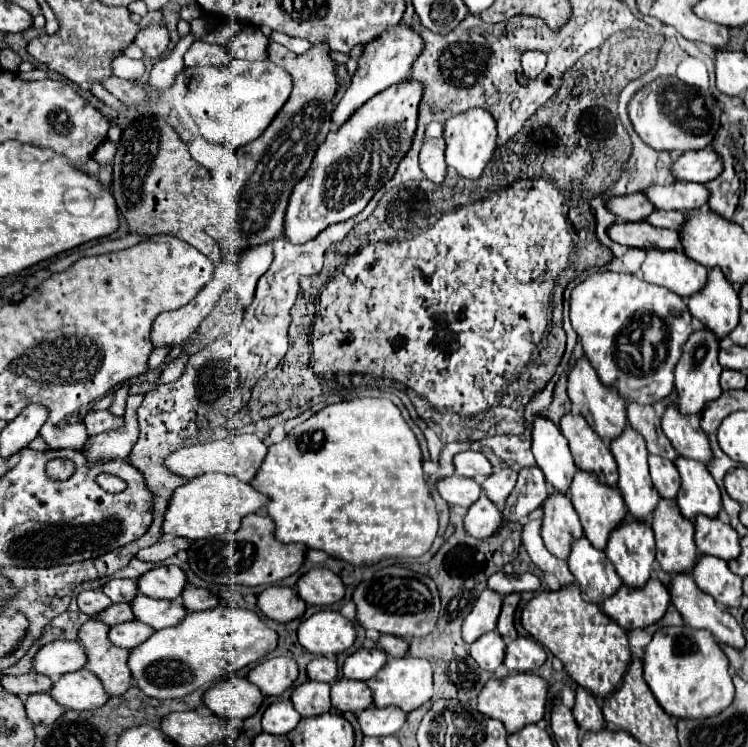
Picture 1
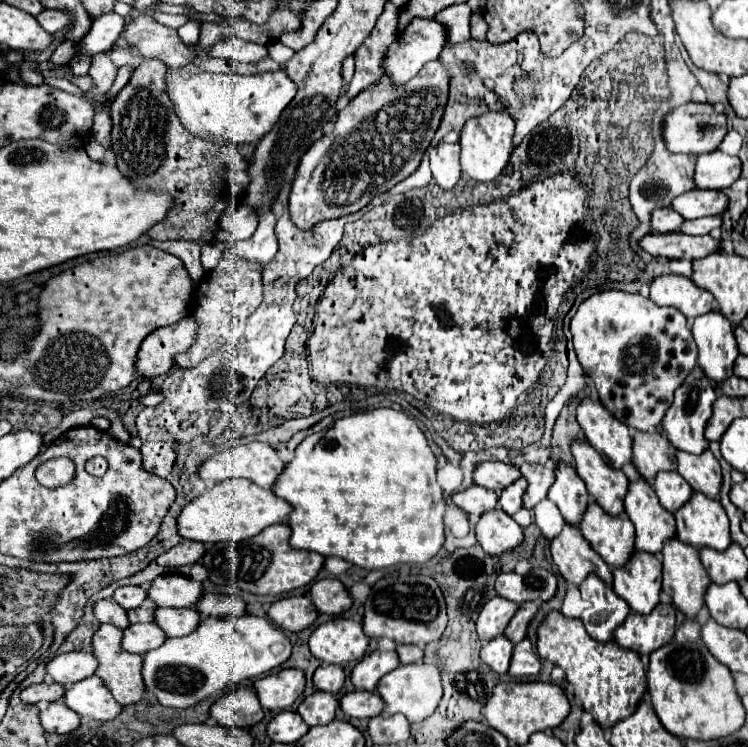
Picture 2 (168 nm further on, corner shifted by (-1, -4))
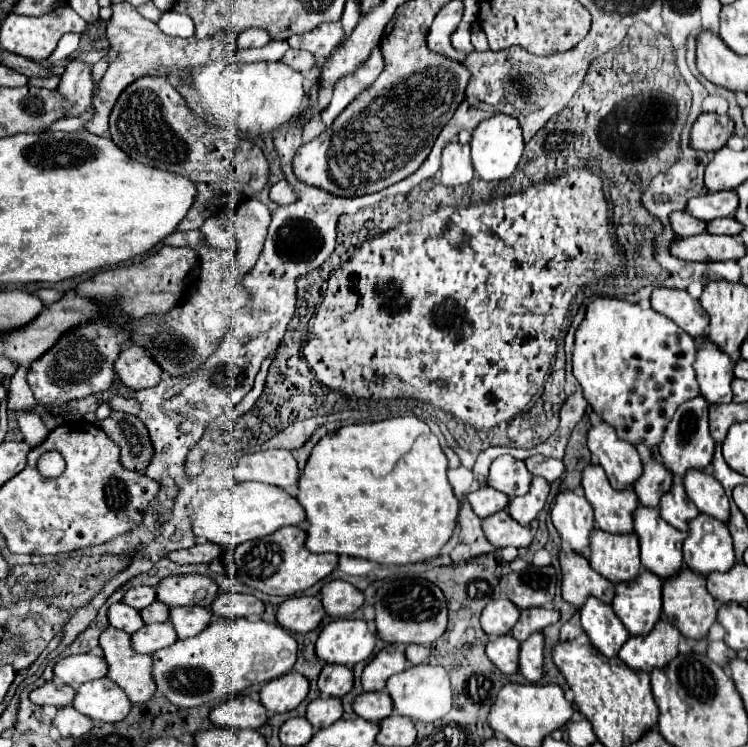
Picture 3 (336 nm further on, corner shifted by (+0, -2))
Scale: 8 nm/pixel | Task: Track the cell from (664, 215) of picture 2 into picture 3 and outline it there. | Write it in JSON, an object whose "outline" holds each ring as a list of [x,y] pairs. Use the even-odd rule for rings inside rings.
{"outline":[[[674,212],[674,214],[670,216],[670,226],[674,228],[674,232],[676,232],[680,238],[696,236],[696,234],[706,232],[706,222],[690,216],[688,212]]]}

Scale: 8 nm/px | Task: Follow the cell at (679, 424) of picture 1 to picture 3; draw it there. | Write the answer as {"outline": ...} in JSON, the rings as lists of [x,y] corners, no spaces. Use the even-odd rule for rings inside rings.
{"outline":[[[688,470],[688,474],[684,476],[684,488],[688,498],[702,514],[708,514],[728,524],[728,518],[730,518],[728,498],[724,494],[722,484],[710,472]]]}

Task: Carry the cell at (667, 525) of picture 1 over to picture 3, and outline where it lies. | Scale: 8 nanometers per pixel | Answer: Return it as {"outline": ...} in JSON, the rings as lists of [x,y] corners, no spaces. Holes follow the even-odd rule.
{"outline":[[[682,568],[680,576],[664,582],[664,590],[662,590],[662,598],[664,598],[664,616],[668,618],[668,622],[672,626],[676,626],[680,630],[680,634],[684,638],[692,638],[692,640],[702,640],[708,636],[710,626],[716,622],[716,612],[718,606],[712,600],[712,596],[708,594],[706,586],[704,586],[704,578],[696,576],[692,570]]]}

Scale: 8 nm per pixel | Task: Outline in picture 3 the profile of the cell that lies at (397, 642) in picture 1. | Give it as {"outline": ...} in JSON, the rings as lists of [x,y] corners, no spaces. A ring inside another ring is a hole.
{"outline":[[[410,644],[408,648],[406,648],[406,656],[408,656],[408,660],[410,660],[410,664],[424,664],[424,662],[428,662],[428,656],[430,656],[430,648],[426,648],[426,646],[420,646],[420,644]]]}

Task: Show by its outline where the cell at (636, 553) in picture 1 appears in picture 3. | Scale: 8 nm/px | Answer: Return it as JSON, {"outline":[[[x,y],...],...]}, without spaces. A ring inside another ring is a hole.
{"outline":[[[642,570],[636,580],[616,586],[612,610],[622,620],[630,636],[646,636],[662,616],[662,582],[652,572]]]}

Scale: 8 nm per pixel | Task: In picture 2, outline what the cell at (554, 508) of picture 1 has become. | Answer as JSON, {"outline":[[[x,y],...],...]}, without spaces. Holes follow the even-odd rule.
{"outline":[[[565,524],[561,534],[551,540],[551,556],[567,582],[581,584],[589,572],[599,574],[605,582],[613,580],[611,568],[593,552],[593,546],[583,538],[579,528],[571,524]]]}

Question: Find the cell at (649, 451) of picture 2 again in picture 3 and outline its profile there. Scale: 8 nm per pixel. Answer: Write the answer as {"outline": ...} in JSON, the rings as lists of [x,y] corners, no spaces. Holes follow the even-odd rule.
{"outline":[[[650,458],[648,464],[644,464],[644,474],[634,486],[634,492],[638,496],[640,506],[646,508],[658,508],[662,494],[672,486],[672,474],[662,466],[658,458]]]}

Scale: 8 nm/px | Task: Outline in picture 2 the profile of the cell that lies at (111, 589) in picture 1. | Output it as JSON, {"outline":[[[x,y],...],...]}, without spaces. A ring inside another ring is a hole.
{"outline":[[[123,586],[123,588],[117,588],[113,594],[113,600],[125,610],[141,606],[145,598],[147,598],[147,590],[143,586]]]}

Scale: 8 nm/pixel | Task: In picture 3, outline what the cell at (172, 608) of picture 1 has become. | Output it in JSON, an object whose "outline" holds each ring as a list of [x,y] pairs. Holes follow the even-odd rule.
{"outline":[[[202,606],[172,608],[170,622],[174,624],[178,638],[190,638],[200,634],[212,622],[212,612]]]}

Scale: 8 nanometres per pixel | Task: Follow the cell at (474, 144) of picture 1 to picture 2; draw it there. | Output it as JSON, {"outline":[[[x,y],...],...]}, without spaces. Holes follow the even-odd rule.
{"outline":[[[487,112],[473,120],[467,120],[461,130],[461,136],[459,136],[461,172],[477,182],[495,180],[511,158],[513,130],[515,130],[515,122],[505,112]]]}

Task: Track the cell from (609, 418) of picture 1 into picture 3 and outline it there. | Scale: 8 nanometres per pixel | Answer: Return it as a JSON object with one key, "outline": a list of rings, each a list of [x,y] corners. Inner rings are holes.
{"outline":[[[604,422],[592,426],[588,432],[588,448],[598,458],[614,490],[628,490],[638,482],[642,474],[638,452],[634,446],[620,440],[612,426]]]}

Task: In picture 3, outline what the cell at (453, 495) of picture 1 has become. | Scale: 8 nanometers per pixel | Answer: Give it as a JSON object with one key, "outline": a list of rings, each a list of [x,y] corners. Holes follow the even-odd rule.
{"outline":[[[482,486],[480,490],[468,494],[468,502],[472,504],[472,510],[480,518],[488,518],[490,514],[506,510],[510,504],[510,498],[494,488],[490,488],[490,486]]]}

